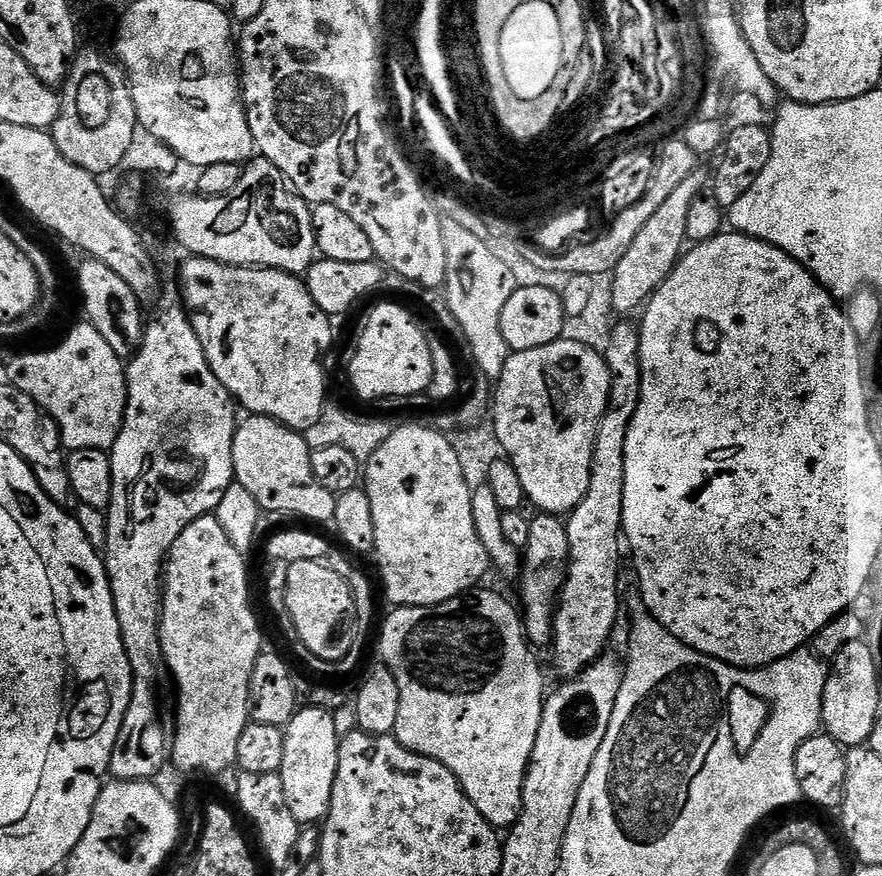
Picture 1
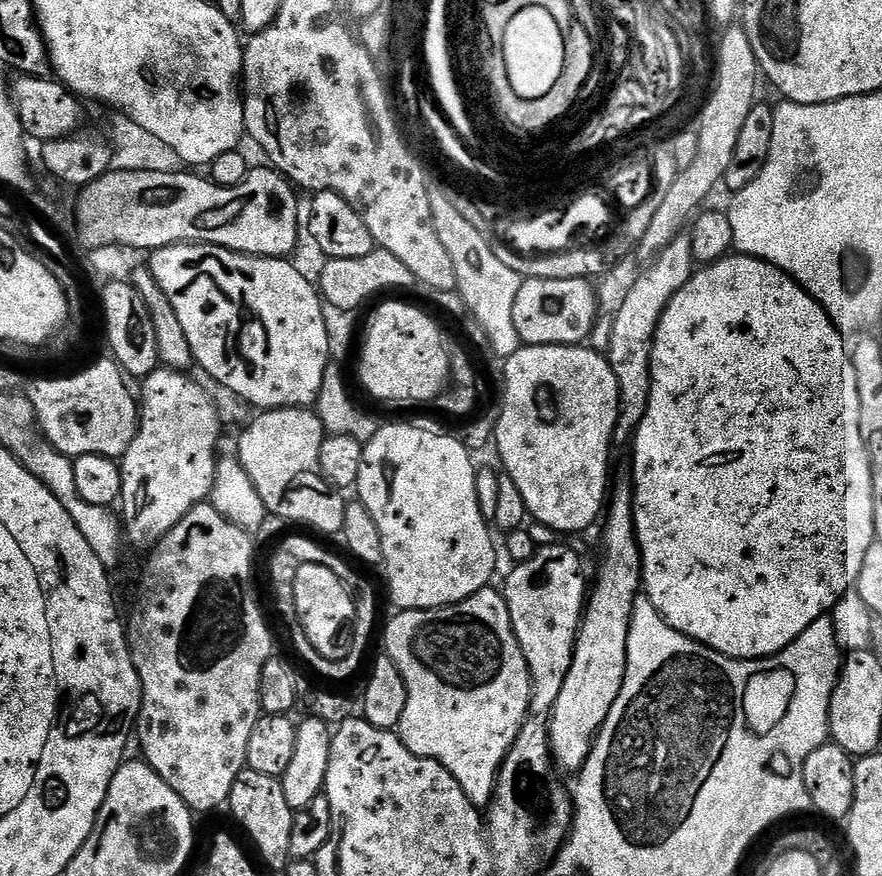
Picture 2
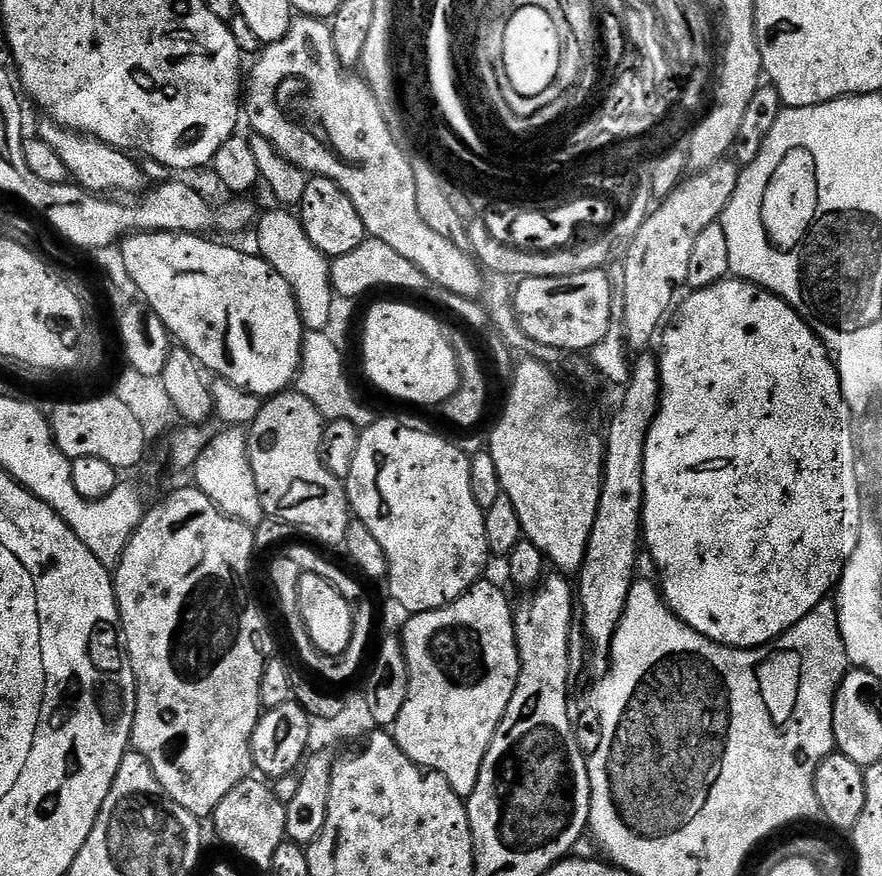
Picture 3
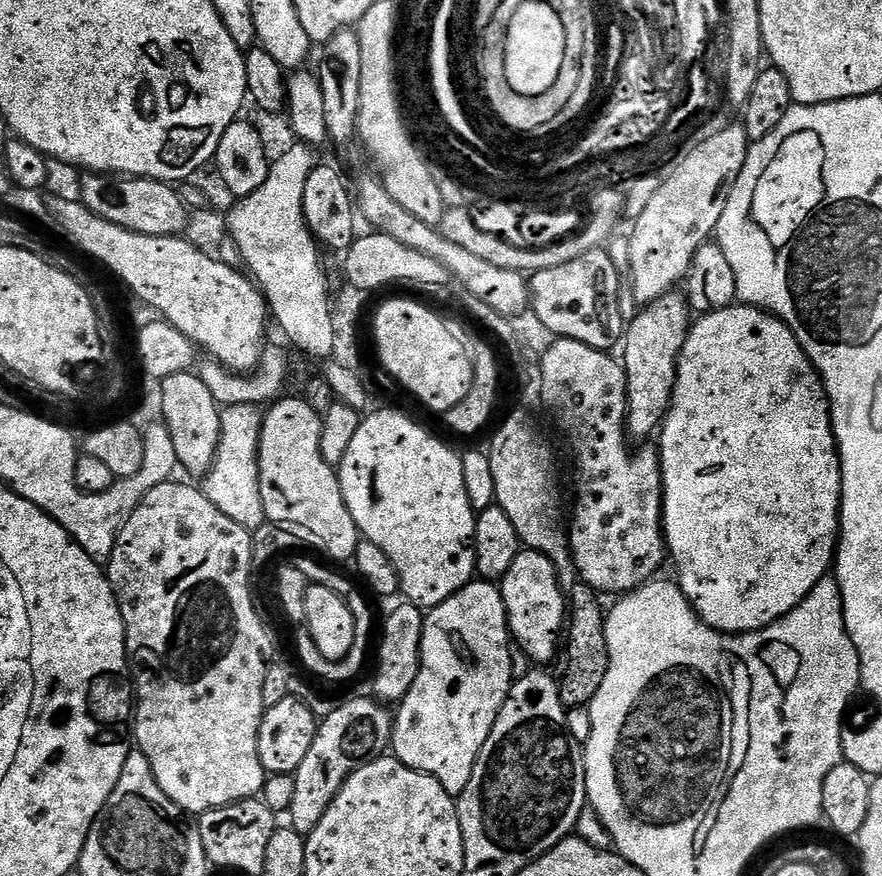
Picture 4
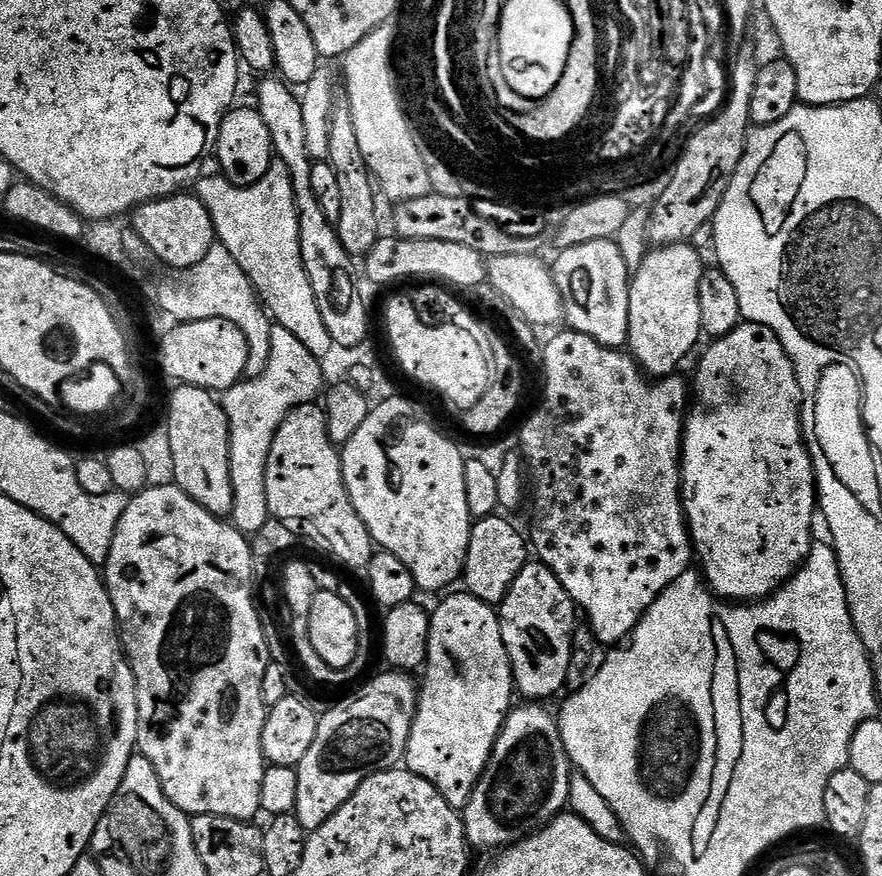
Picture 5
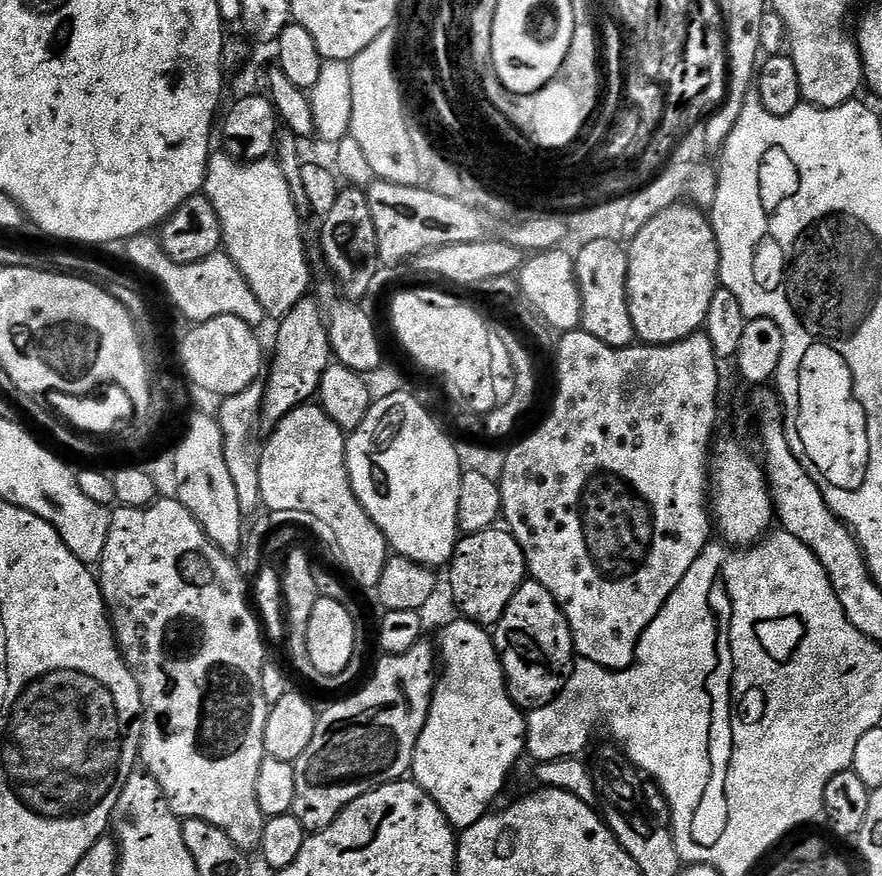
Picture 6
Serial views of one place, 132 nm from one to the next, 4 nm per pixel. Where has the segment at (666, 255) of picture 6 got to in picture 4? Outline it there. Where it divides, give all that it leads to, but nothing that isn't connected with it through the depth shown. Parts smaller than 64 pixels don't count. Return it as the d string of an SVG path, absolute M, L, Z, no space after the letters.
M669 294L641 307L622 337L622 363L628 387L628 418L626 432L633 441L644 442L647 436L659 433L676 385L676 367L682 346L688 337L690 309L683 295Z

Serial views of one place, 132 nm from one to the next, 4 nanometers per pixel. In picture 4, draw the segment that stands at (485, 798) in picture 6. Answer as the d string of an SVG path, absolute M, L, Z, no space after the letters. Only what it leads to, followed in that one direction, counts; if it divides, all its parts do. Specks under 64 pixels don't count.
M483 578L473 579L471 584L468 584L462 590L458 590L450 598L446 598L446 602L442 602L437 608L431 609L424 617L422 642L420 643L420 669L418 670L418 678L414 678L414 686L410 686L406 698L399 701L398 707L394 712L392 742L390 745L391 755L402 761L407 768L413 768L422 774L430 774L434 778L438 778L438 782L442 782L442 786L453 798L459 798L470 782L470 774L474 774L474 766L478 762L478 754L482 750L482 746L486 746L486 742L490 738L490 730L494 726L498 714L504 709L506 698L512 689L514 683L514 675L512 676L513 648L514 641L508 630L506 606L504 605L504 599L502 598L500 589L495 583Z

